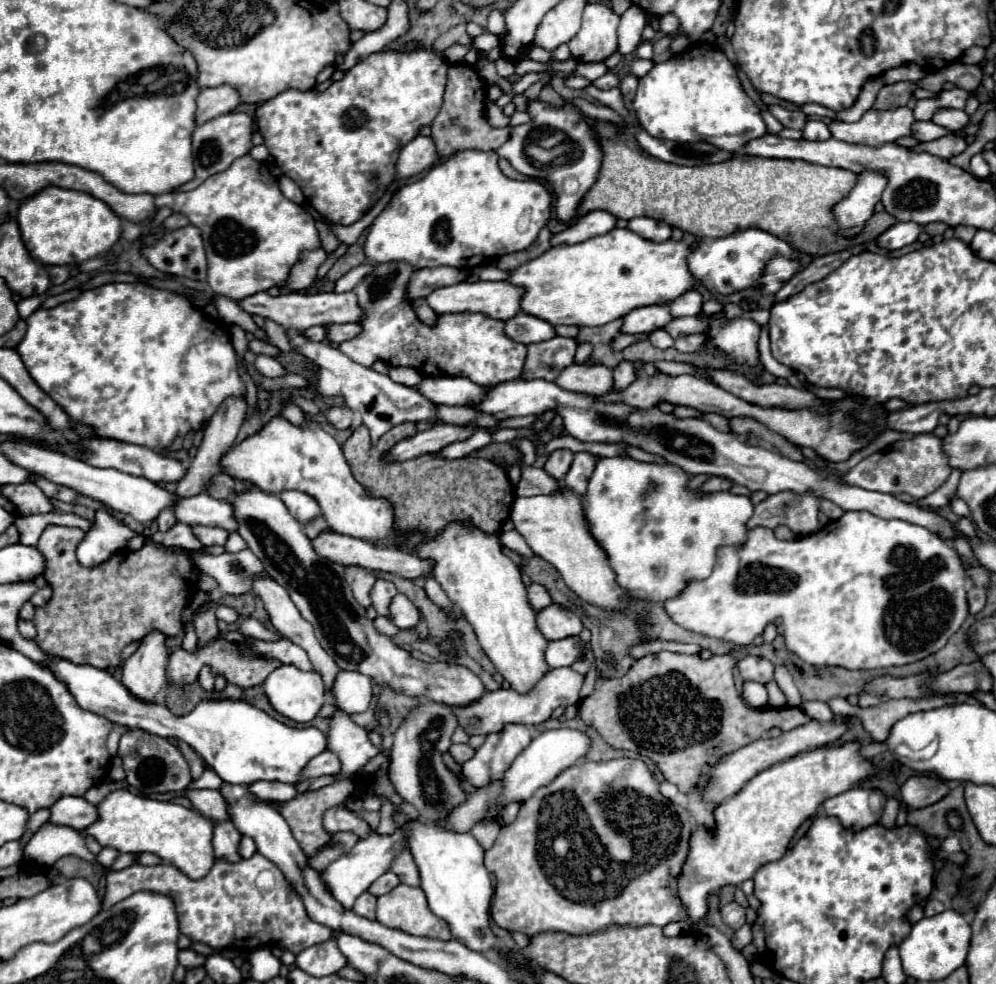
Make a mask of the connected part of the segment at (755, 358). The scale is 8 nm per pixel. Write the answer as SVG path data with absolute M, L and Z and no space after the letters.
M715 320L711 324L711 330L707 334L709 340L729 358L735 358L737 362L747 362L751 366L759 366L759 324L751 320L735 320L731 324L723 322L725 320Z

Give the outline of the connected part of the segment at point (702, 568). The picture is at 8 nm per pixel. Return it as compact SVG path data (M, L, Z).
M601 458L583 498L583 510L589 520L589 530L609 556L609 564L617 574L617 582L645 600L669 600L677 596L689 580L703 580L711 574L717 546L741 544L747 538L747 520L753 514L753 504L747 496L715 492L697 496L685 490L689 474L675 464L645 464L633 458Z

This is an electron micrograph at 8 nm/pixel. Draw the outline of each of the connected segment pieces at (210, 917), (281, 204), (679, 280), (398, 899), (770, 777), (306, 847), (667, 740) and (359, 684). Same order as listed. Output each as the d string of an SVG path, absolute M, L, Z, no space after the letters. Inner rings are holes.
M259 852L253 854L249 860L241 860L235 864L217 860L211 872L201 880L191 880L183 876L183 872L171 864L159 864L159 866L133 864L121 872L109 870L103 908L111 908L113 904L129 898L135 892L155 892L155 894L169 896L175 902L179 932L185 934L191 942L203 942L211 946L215 952L221 952L227 946L253 950L263 944L275 942L299 954L301 950L313 944L321 944L333 938L331 928L309 920L301 898L285 880L281 870ZM261 870L271 870L275 874L275 886L269 892L259 890L255 884L255 878Z
M249 154L235 160L225 172L207 178L195 190L175 192L173 212L185 214L201 230L209 262L207 282L215 294L231 300L273 286L283 288L303 252L321 248L313 216L303 206L287 200L267 164L253 160Z
M613 228L607 234L577 244L553 246L539 258L509 270L507 280L525 290L521 296L521 310L525 314L541 318L551 326L603 326L627 316L635 308L661 304L685 294L695 284L685 262L691 244L687 236L679 242L669 238L659 244L627 228Z
M399 884L389 894L377 898L376 920L383 926L403 930L413 936L451 940L447 922L435 916L421 888Z
M849 742L849 744L837 746L837 748L825 748L825 750L815 748L809 752L801 752L797 756L777 762L771 768L753 776L735 796L721 802L713 810L715 830L703 830L703 826L697 826L691 834L689 854L683 864L681 874L677 878L677 894L679 894L679 900L689 910L689 918L691 920L703 918L709 910L709 896L719 894L723 886L729 886L729 884L737 886L737 884L749 880L759 866L779 860L785 854L795 830L801 826L801 822L815 816L817 806L825 798L841 794L843 790L853 788L857 782L861 782L873 774L875 774L875 766L869 760L859 756L859 744Z
M341 780L341 782L331 784L331 786L323 786L323 788L315 790L315 792L297 794L297 798L293 798L293 800L289 800L289 802L285 802L285 804L281 806L279 812L281 812L281 816L287 820L287 824L291 826L291 832L293 832L295 840L299 842L301 850L307 854L307 858L313 858L315 854L319 854L319 850L323 850L325 846L331 844L331 836L323 830L323 824L321 824L323 812L325 812L327 808L331 808L331 806L343 804L349 796L353 796L353 792L355 792L355 782L351 782L351 780Z
M675 652L645 656L619 680L597 676L595 692L579 704L579 716L599 732L605 744L653 760L667 782L689 794L711 758L735 752L763 738L771 728L793 730L811 722L795 706L747 708L733 682L735 666L737 660L731 654L709 660Z
M341 670L335 676L329 696L331 696L331 702L335 702L335 706L347 714L365 712L373 698L371 678L367 678L365 674L359 674L359 672Z

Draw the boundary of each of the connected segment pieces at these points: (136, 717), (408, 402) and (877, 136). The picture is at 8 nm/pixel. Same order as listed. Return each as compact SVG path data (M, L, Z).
M69 660L51 662L47 666L59 680L67 684L81 708L97 712L113 724L141 728L149 734L179 738L187 742L203 758L203 762L229 784L251 784L257 780L299 784L303 780L305 764L322 753L327 746L326 737L317 728L285 726L243 700L203 700L191 714L173 716L171 710L167 710L167 706L163 704L143 702L135 698L107 670L99 670L87 664L79 666Z
M285 328L285 334L289 338L291 350L297 348L299 354L303 354L305 358L309 358L313 364L317 364L321 368L319 392L326 395L341 396L345 398L345 402L351 410L361 412L363 424L371 432L371 444L373 446L389 428L393 428L401 422L419 422L419 420L435 422L437 420L435 418L435 404L431 400L427 400L425 396L421 396L417 390L401 386L385 374L377 374L375 370L371 370L367 366L359 366L357 362L351 362L351 358L347 358L339 348L331 346L329 342L315 342L315 340L307 338L305 332L301 332L301 330Z
M909 108L895 110L867 110L859 122L831 124L831 136L835 140L859 146L881 148L883 144L897 142L903 136L911 136L911 126L915 124L913 112Z

